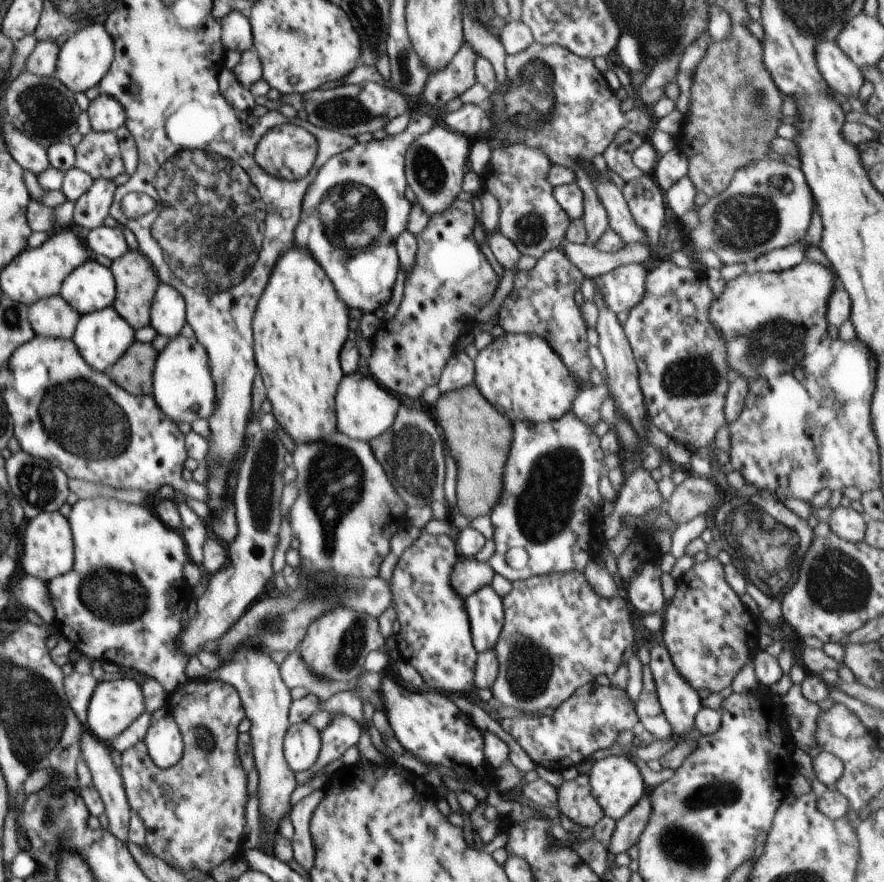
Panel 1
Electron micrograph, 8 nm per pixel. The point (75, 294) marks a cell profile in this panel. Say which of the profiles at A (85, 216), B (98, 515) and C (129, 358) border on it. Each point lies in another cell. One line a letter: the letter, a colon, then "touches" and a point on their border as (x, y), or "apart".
A: apart
B: apart
C: apart

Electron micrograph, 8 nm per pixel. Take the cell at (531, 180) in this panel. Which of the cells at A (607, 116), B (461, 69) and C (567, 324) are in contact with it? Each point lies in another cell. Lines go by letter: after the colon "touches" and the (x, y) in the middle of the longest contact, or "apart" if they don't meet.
A: touches (525, 145)
B: apart
C: touches (549, 250)

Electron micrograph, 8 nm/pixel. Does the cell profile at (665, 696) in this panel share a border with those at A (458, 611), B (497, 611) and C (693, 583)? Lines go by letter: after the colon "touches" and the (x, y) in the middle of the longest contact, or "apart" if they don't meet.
A: apart
B: apart
C: touches (678, 671)

